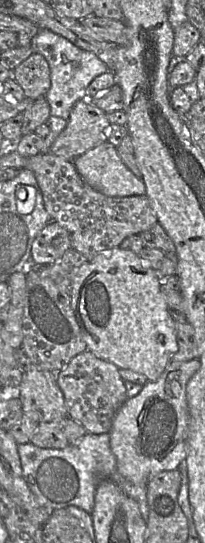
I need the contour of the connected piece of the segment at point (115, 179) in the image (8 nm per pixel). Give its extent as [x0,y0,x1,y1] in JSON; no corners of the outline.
[73,140,146,197]

